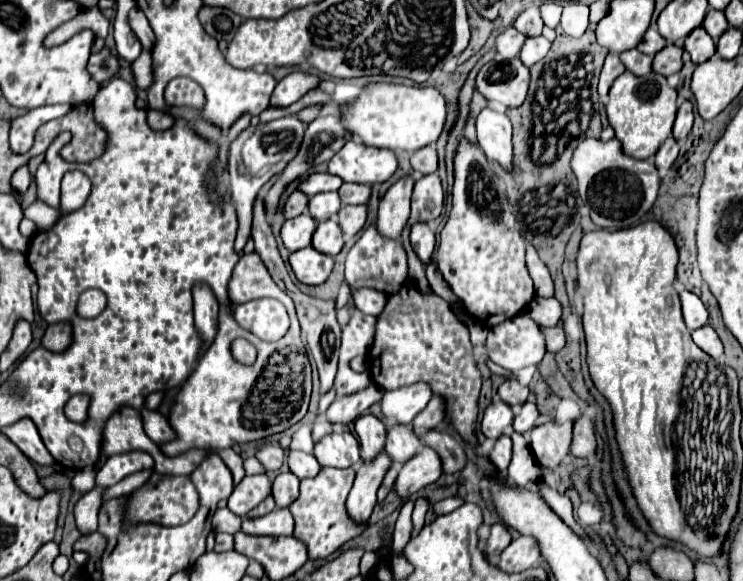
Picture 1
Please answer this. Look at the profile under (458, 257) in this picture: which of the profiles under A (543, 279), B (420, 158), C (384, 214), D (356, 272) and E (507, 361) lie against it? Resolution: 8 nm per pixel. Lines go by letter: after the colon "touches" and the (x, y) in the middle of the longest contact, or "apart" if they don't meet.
A: touches (527, 268)
B: apart
C: apart
D: apart
E: touches (506, 319)

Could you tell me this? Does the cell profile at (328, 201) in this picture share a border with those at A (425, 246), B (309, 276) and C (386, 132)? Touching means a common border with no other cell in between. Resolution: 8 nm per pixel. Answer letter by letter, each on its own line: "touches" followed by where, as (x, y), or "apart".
A: apart
B: apart
C: apart

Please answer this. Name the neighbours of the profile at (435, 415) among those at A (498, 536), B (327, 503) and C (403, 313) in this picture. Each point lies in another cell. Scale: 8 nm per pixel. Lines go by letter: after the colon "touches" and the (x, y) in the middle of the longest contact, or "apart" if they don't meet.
A: apart
B: apart
C: touches (445, 403)

